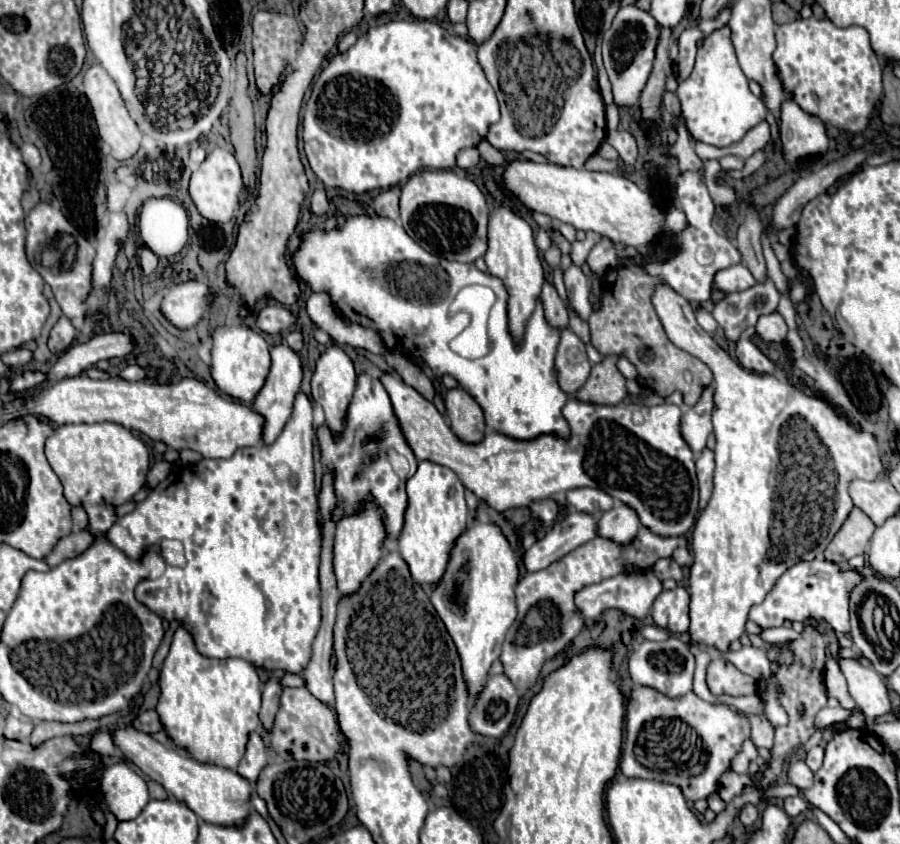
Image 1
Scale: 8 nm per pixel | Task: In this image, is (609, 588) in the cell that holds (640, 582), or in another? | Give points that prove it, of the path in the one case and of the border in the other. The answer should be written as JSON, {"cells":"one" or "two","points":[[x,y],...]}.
{"cells":"one","points":[[615,582]]}

